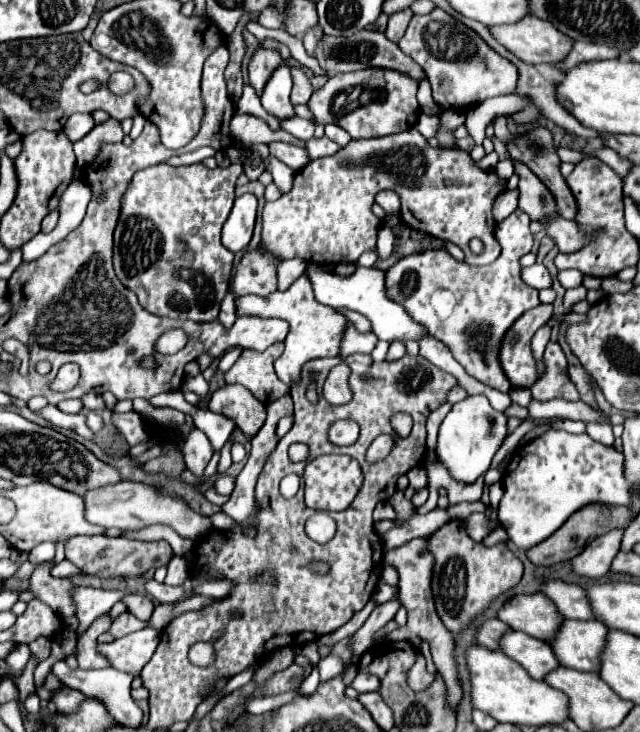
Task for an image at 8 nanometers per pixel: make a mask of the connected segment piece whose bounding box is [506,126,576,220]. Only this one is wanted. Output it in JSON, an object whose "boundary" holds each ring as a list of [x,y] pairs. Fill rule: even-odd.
{"boundary":[[[538,126],[538,128],[534,128],[534,130],[530,130],[528,134],[522,134],[522,136],[512,138],[512,140],[506,144],[506,148],[508,148],[508,154],[510,154],[514,160],[526,164],[526,166],[542,180],[542,184],[546,184],[546,188],[552,192],[552,196],[554,196],[554,200],[556,200],[556,204],[558,204],[558,214],[560,214],[562,218],[566,218],[566,220],[574,220],[576,202],[574,202],[574,196],[572,196],[570,188],[566,186],[566,182],[564,182],[564,178],[562,178],[562,174],[560,174],[560,158],[558,158],[558,154],[556,154],[556,144],[554,144],[552,132],[550,132],[548,128],[544,128],[544,126]]]}

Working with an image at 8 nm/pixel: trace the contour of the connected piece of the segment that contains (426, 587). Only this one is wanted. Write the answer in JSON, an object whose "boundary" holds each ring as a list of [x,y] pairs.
{"boundary":[[[414,538],[398,548],[386,550],[384,554],[384,564],[392,566],[398,570],[400,582],[398,582],[398,592],[400,592],[400,602],[404,604],[404,608],[408,610],[408,622],[402,630],[395,630],[393,634],[389,634],[389,640],[398,642],[402,640],[412,640],[412,638],[420,638],[426,640],[430,644],[430,652],[432,652],[432,660],[436,664],[436,670],[442,674],[446,686],[448,686],[448,702],[450,706],[456,710],[458,708],[458,700],[462,696],[460,690],[460,682],[458,682],[458,674],[456,674],[456,662],[454,662],[454,642],[452,642],[452,634],[444,628],[442,620],[436,614],[434,608],[434,598],[432,598],[432,590],[430,590],[430,578],[432,578],[432,564],[434,558],[432,554],[426,550],[426,540],[424,538]]]}

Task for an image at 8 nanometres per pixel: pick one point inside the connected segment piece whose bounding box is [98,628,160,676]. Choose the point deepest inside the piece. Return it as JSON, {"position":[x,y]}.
{"position":[130,654]}

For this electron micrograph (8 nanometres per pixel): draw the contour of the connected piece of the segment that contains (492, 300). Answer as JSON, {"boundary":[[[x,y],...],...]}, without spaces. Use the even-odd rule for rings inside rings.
{"boundary":[[[516,208],[504,222],[498,224],[498,242],[502,246],[502,254],[488,266],[468,266],[466,262],[456,262],[446,250],[430,250],[424,254],[404,256],[386,270],[386,290],[398,290],[396,292],[398,298],[394,296],[394,300],[402,304],[406,312],[410,312],[410,316],[414,316],[414,320],[418,320],[434,338],[442,340],[470,376],[474,376],[476,380],[480,380],[490,388],[510,392],[512,386],[498,362],[500,342],[510,324],[514,324],[514,320],[518,320],[522,312],[540,304],[538,290],[530,288],[520,278],[520,256],[528,254],[532,248],[530,218],[526,216],[526,212]]]}

